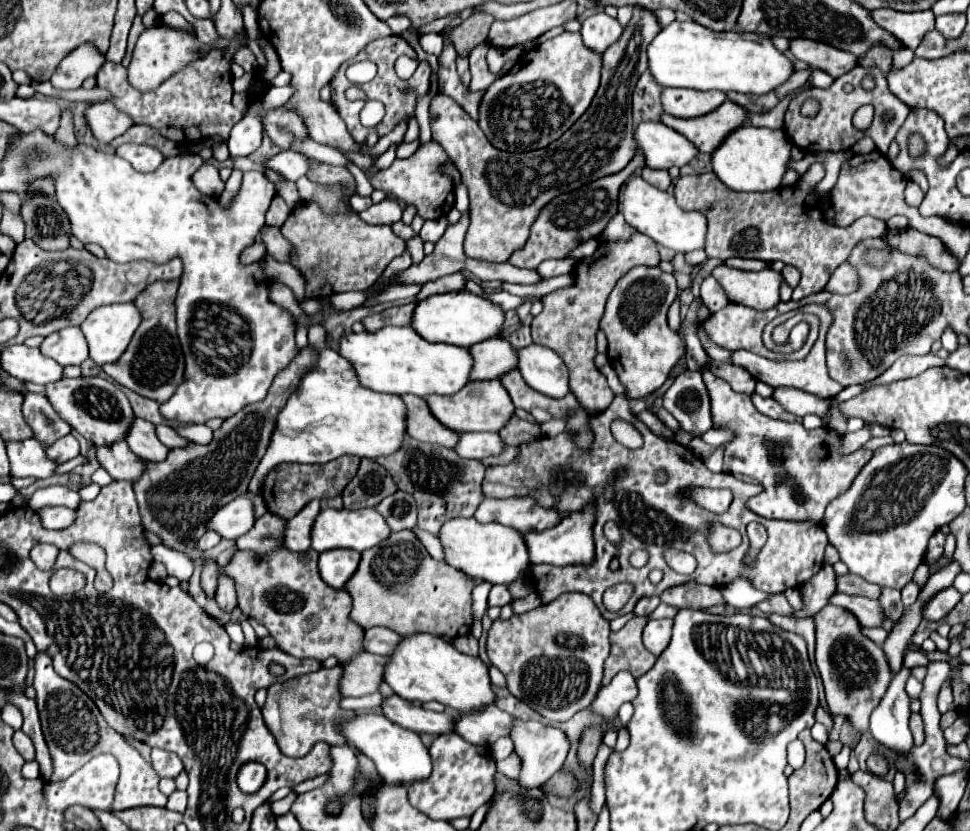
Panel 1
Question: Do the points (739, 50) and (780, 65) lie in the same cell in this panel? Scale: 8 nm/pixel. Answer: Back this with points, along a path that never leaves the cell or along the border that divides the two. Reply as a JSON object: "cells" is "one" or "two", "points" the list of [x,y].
{"cells":"one","points":[[759,51]]}

